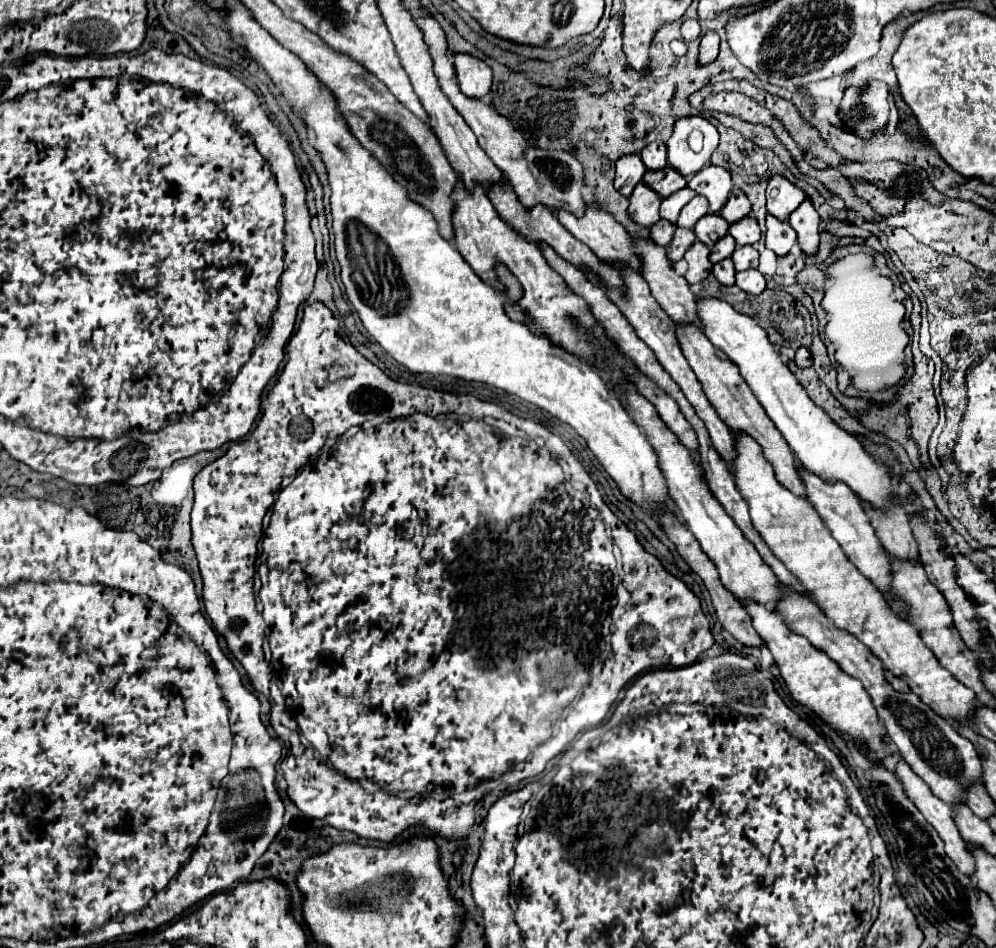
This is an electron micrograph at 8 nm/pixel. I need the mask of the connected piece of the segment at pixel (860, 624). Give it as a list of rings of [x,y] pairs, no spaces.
[[[733,434],[737,456],[731,462],[731,474],[735,486],[749,506],[749,514],[755,530],[761,534],[771,552],[787,566],[787,570],[801,582],[811,594],[811,600],[827,614],[833,626],[859,638],[887,670],[905,680],[925,704],[929,704],[943,718],[967,720],[977,706],[973,690],[955,680],[945,668],[939,666],[933,652],[921,642],[919,632],[903,618],[899,618],[877,586],[865,578],[855,564],[845,556],[841,546],[833,542],[829,530],[825,530],[821,518],[807,498],[795,496],[773,474],[769,462],[761,454],[761,446],[747,434]]]

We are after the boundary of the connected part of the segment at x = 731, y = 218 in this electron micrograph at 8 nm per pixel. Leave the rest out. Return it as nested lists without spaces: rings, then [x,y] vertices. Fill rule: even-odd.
[[[733,188],[733,190],[731,190],[731,196],[729,196],[729,200],[727,200],[727,204],[721,208],[721,216],[723,216],[729,224],[733,224],[733,222],[741,220],[743,216],[747,216],[749,212],[751,212],[749,198],[745,196],[743,190]]]

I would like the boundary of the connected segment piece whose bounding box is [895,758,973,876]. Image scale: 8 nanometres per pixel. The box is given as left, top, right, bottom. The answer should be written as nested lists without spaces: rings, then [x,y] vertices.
[[[903,758],[895,764],[895,774],[903,782],[905,794],[911,798],[911,802],[917,806],[917,810],[925,816],[925,820],[931,822],[931,826],[937,830],[941,840],[945,842],[945,854],[957,864],[957,868],[963,874],[973,872],[973,862],[969,862],[969,854],[965,854],[961,836],[957,834],[957,826],[953,826],[953,810],[949,804],[939,800],[929,786],[909,768],[909,764],[903,762]]]

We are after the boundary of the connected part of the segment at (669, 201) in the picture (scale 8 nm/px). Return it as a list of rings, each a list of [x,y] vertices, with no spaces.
[[[681,188],[677,192],[673,192],[669,198],[663,198],[661,202],[661,218],[669,220],[669,222],[677,222],[677,216],[681,212],[681,208],[695,196],[695,192],[691,188]]]

